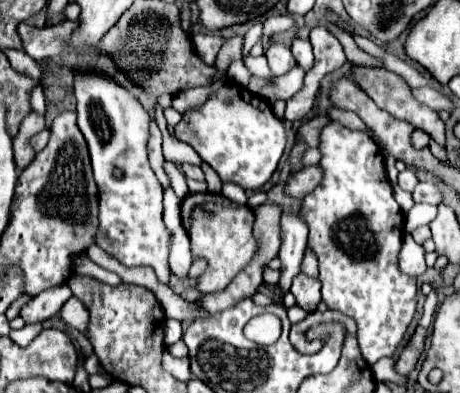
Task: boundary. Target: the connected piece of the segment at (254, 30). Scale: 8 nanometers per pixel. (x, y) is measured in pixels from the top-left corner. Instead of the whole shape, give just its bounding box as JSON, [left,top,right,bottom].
[243,21,263,57]

